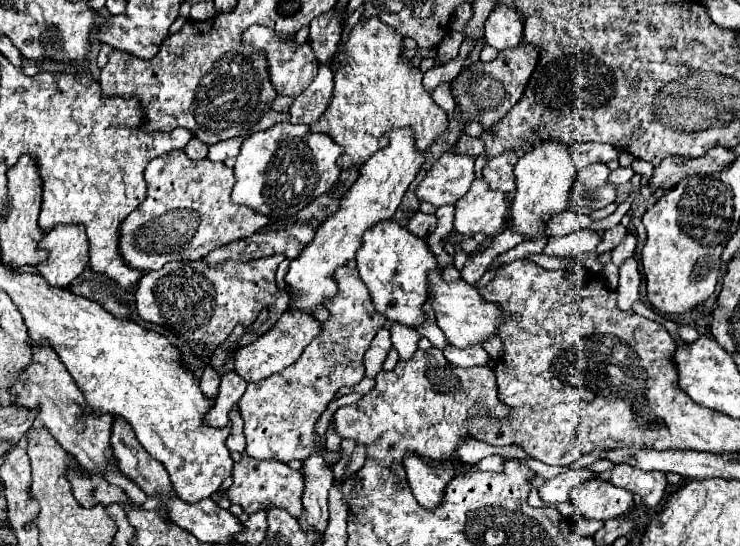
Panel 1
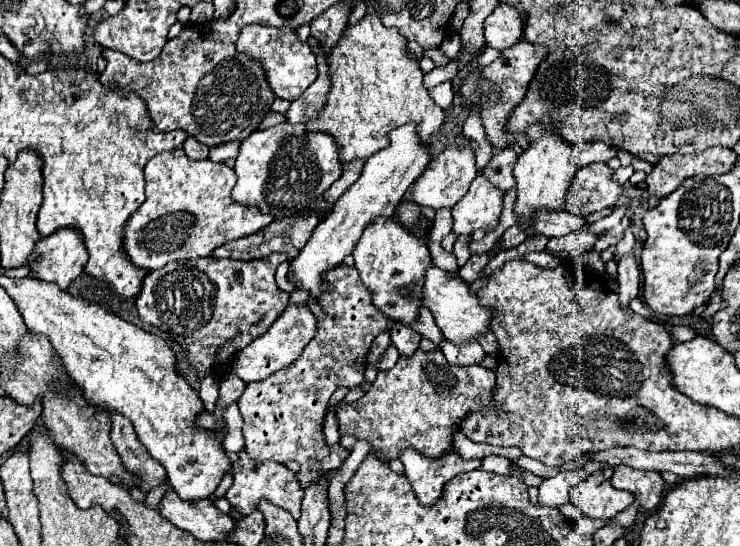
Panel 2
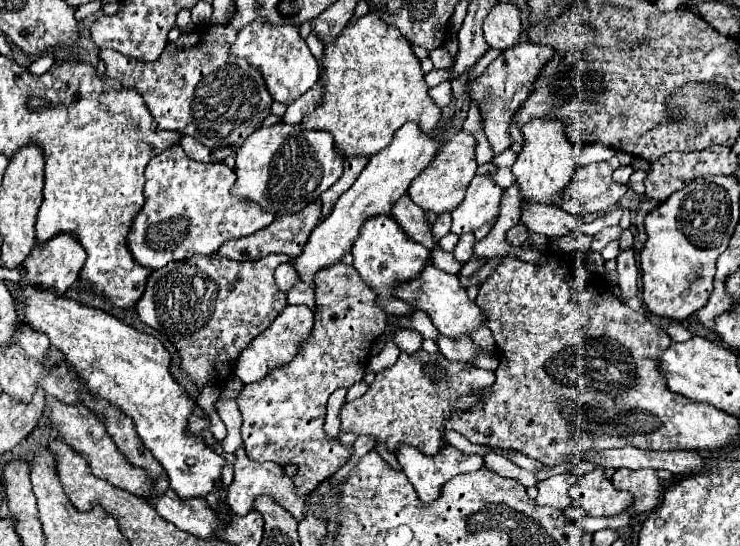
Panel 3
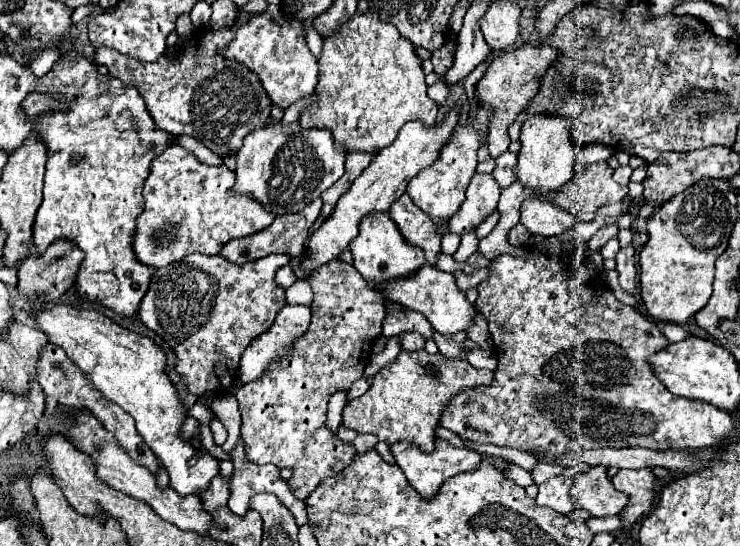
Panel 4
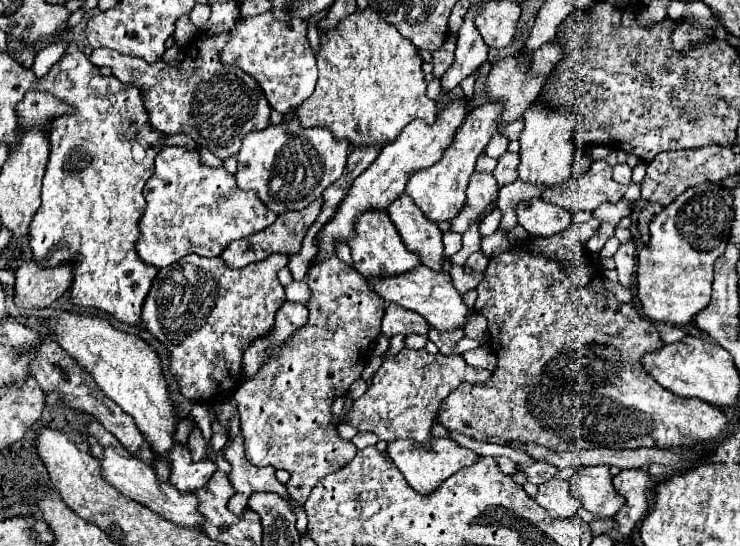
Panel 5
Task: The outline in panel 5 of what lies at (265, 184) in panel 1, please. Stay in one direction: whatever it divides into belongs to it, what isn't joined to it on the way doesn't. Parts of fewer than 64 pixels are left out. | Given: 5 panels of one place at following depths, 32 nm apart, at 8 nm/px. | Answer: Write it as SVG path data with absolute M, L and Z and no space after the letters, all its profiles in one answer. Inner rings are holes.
M298 120L270 124L244 138L238 152L236 186L254 190L264 206L276 214L302 210L344 174L350 146L336 140L328 128L302 128Z

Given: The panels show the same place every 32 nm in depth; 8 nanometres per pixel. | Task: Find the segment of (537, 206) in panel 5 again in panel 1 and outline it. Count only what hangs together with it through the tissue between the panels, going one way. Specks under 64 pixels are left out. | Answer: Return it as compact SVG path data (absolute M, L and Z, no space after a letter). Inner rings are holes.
M572 210L556 214L548 224L546 224L546 234L548 236L566 236L576 230L590 230L596 236L604 236L604 230L592 230L594 220L586 214L574 214Z

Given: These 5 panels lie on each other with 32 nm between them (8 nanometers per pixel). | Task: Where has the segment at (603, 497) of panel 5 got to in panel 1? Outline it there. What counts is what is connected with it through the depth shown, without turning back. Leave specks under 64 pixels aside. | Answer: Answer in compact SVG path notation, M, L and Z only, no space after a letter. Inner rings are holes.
M602 478L578 484L570 491L570 501L582 517L602 522L616 518L634 506L634 498L628 490L616 488L612 482L604 482Z

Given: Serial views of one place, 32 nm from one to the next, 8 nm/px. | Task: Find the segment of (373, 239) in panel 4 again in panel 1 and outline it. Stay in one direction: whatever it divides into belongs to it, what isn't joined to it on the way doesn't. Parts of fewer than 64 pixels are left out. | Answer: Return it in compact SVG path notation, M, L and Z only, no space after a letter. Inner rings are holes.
M392 220L380 222L362 236L362 248L356 252L356 266L372 294L376 310L382 312L384 318L408 328L418 328L428 320L420 308L424 304L422 298L428 294L428 274L438 268L438 262L426 240L420 240Z

